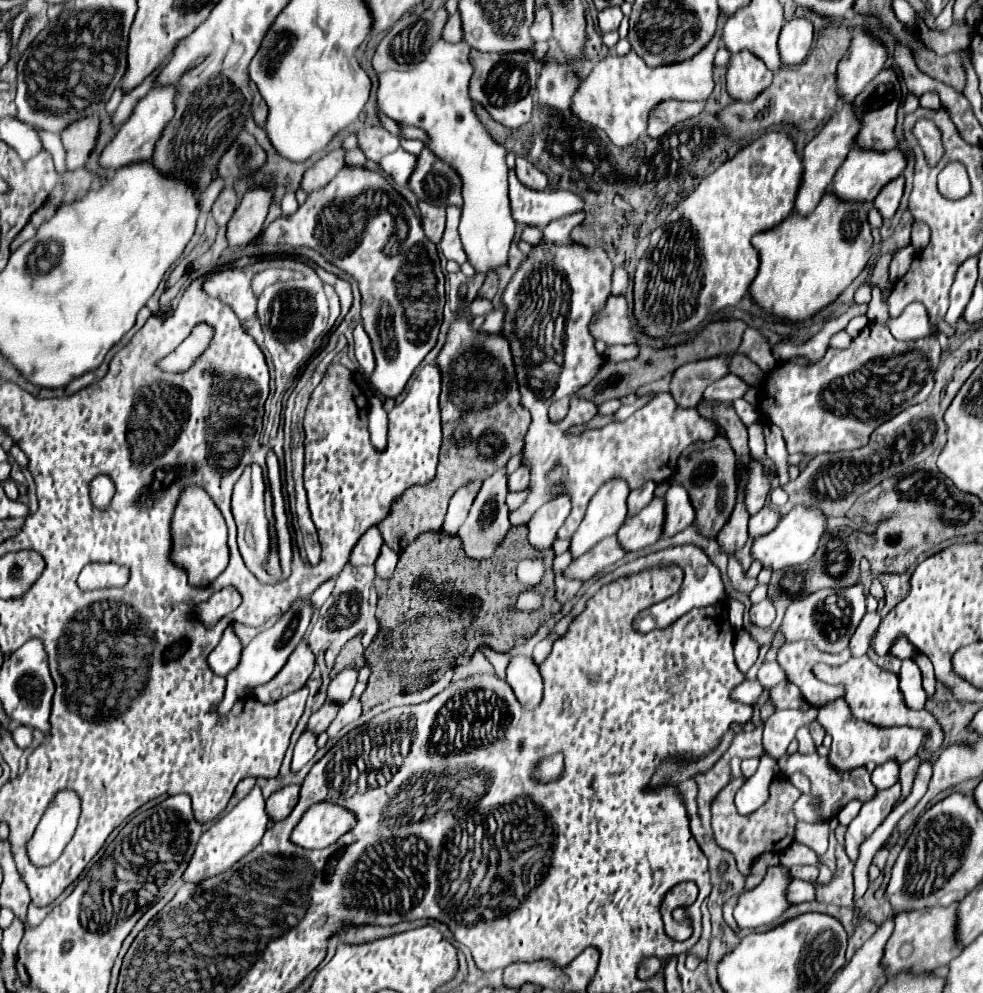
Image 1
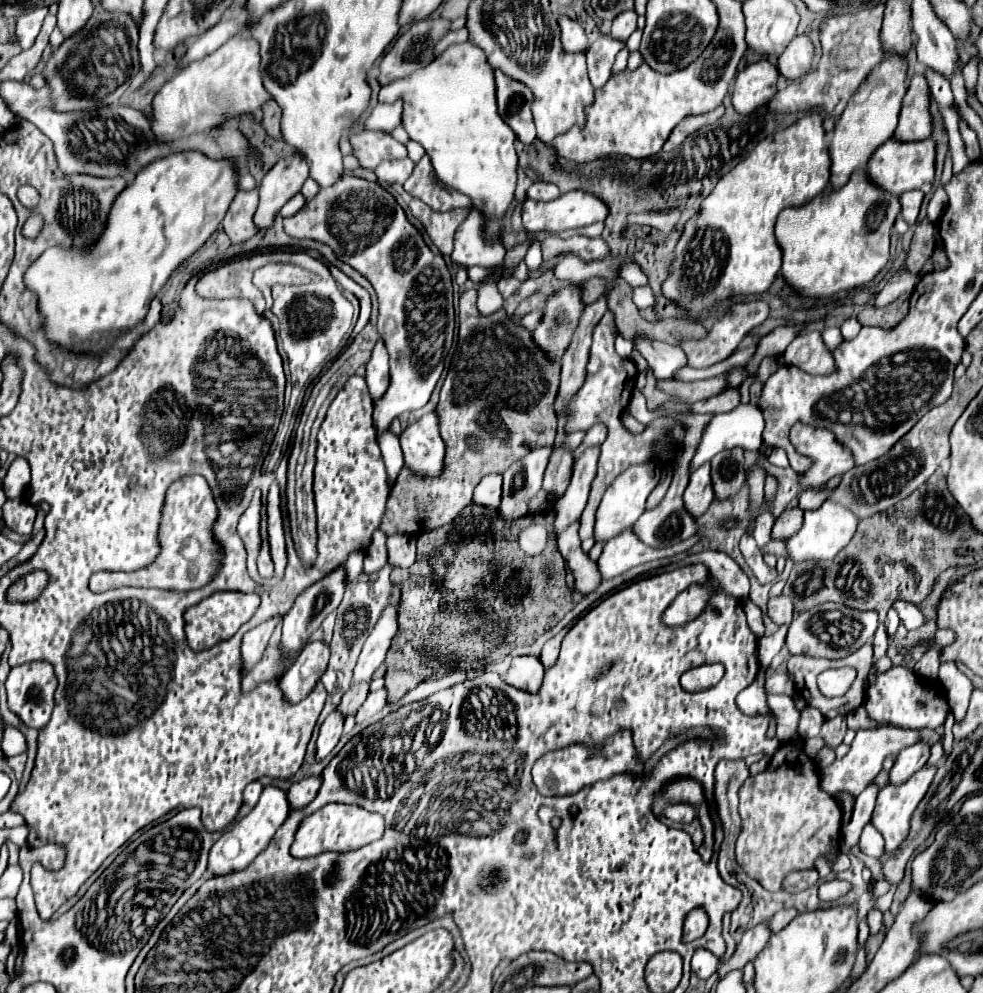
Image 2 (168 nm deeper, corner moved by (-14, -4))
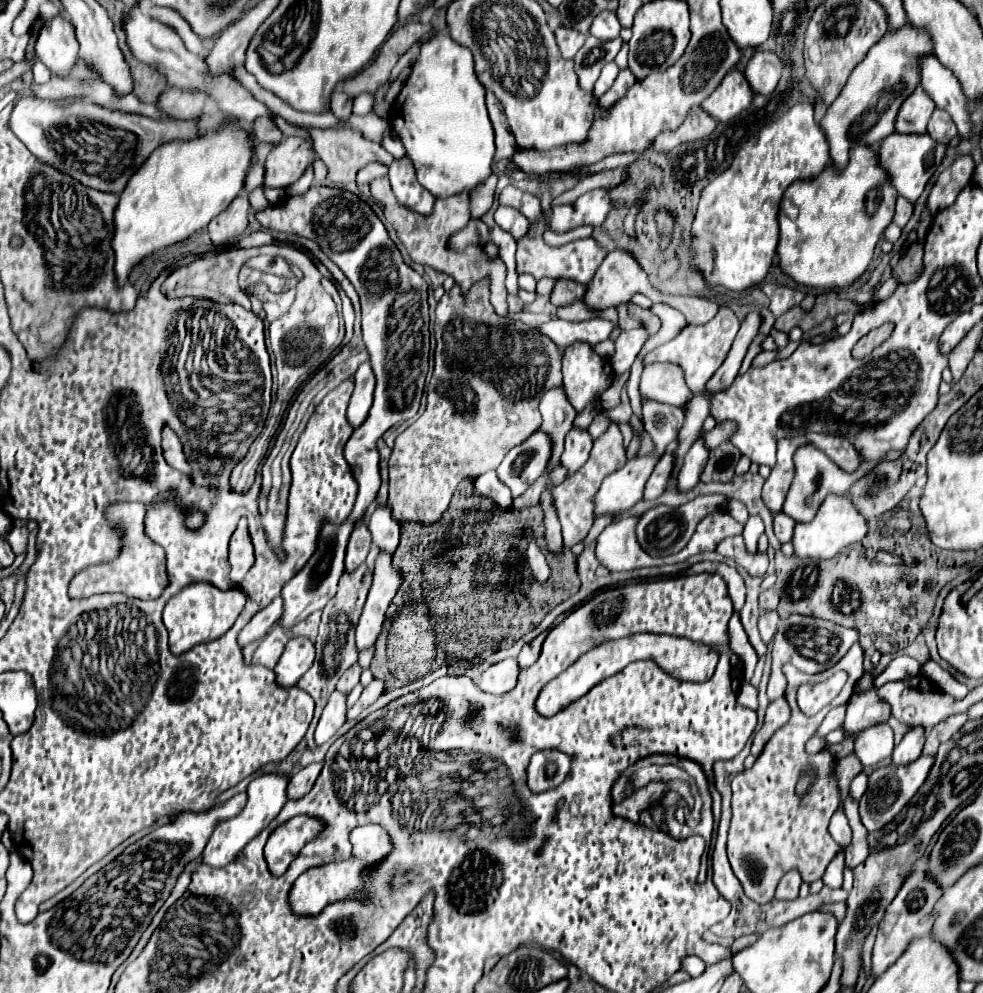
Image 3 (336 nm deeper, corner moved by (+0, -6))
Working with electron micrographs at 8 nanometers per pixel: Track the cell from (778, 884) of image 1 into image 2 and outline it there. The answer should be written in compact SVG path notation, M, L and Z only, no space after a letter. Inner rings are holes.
M766 919L766 921L762 921L760 925L756 925L756 927L752 927L752 929L748 929L748 931L744 933L744 937L742 937L742 941L738 943L738 947L736 947L732 959L726 961L724 965L720 965L720 969L718 969L718 975L720 975L720 977L724 977L724 975L726 975L728 971L732 971L732 969L742 969L748 961L754 961L754 957L764 949L764 945L768 943L768 939L770 939L770 935L772 935L768 923L770 923L770 921Z

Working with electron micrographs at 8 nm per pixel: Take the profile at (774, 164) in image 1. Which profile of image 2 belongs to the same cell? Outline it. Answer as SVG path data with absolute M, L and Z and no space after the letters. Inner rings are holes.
M820 115L802 117L788 129L776 131L774 135L762 139L744 161L740 161L730 173L722 175L712 193L702 201L698 215L694 215L684 225L684 231L674 249L672 271L662 283L662 295L676 303L680 309L702 309L702 313L706 313L720 299L730 295L764 293L772 285L782 263L782 251L774 239L774 223L778 213L786 207L802 207L820 195L828 185L828 169L830 157Z

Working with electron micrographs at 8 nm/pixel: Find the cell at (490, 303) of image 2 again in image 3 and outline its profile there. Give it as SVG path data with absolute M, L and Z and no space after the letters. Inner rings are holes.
M388 177L382 179L374 179L370 183L370 193L372 197L384 205L384 217L386 221L396 229L398 239L402 241L402 245L406 247L410 259L414 263L432 267L434 271L442 271L450 277L454 277L454 281L464 289L464 293L480 279L488 277L490 279L490 293L492 293L492 305L496 309L498 315L506 317L508 315L508 303L506 303L506 287L504 287L504 279L506 279L506 265L502 263L502 259L490 259L482 247L478 245L470 245L464 251L452 251L448 245L448 239L458 233L460 229L464 229L468 225L468 191L462 191L458 195L452 195L448 199L436 199L434 201L434 209L430 215L420 215L408 207L404 207L392 193L390 189L390 181Z

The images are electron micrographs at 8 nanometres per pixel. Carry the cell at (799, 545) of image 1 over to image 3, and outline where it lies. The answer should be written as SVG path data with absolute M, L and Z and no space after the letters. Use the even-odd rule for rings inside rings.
M828 495L824 503L820 505L816 517L810 523L796 525L792 545L798 557L810 557L810 559L832 559L838 555L844 547L850 547L864 539L868 533L868 523L860 515L860 511L854 507L852 499L848 495Z

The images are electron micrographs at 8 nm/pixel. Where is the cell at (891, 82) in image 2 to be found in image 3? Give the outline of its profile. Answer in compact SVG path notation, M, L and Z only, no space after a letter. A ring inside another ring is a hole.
M906 23L900 29L888 31L856 65L856 69L850 73L850 79L838 99L828 107L824 119L820 121L820 127L826 133L828 145L830 145L830 159L838 169L844 169L848 163L848 153L854 141L878 147L882 139L886 139L890 133L894 133L894 121L898 115L900 105L904 99L920 85L920 57L926 57L932 53L932 41L926 29L912 27ZM880 99L886 99L886 107L880 111L878 103Z

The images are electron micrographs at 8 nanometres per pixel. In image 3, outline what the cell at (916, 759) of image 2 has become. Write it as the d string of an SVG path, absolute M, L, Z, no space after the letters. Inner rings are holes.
M912 727L894 747L892 765L904 765L904 763L908 765L916 761L922 755L922 747L924 747L924 727Z

